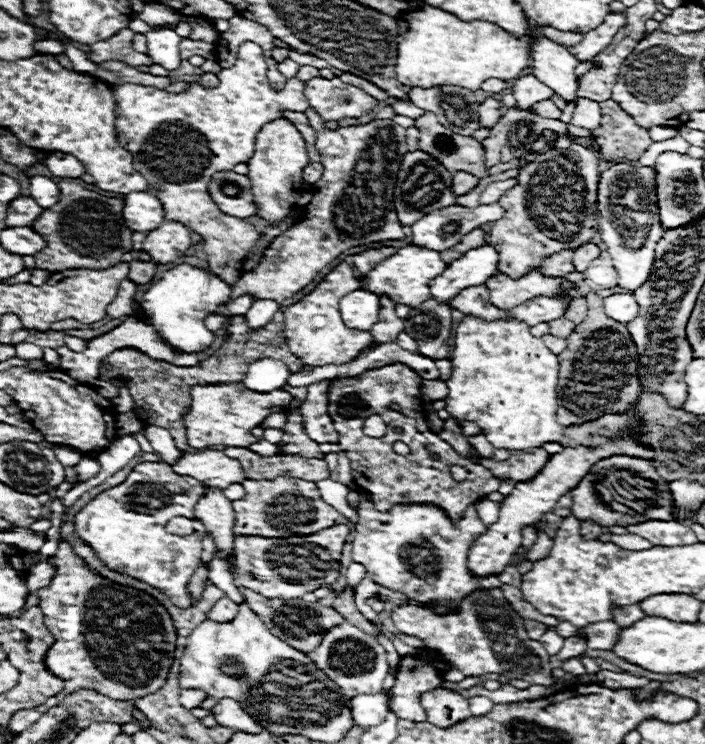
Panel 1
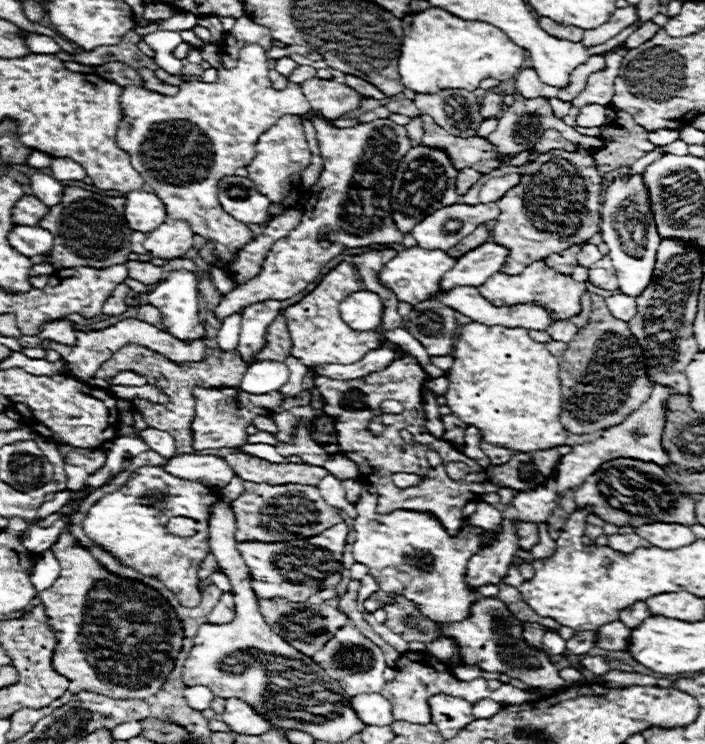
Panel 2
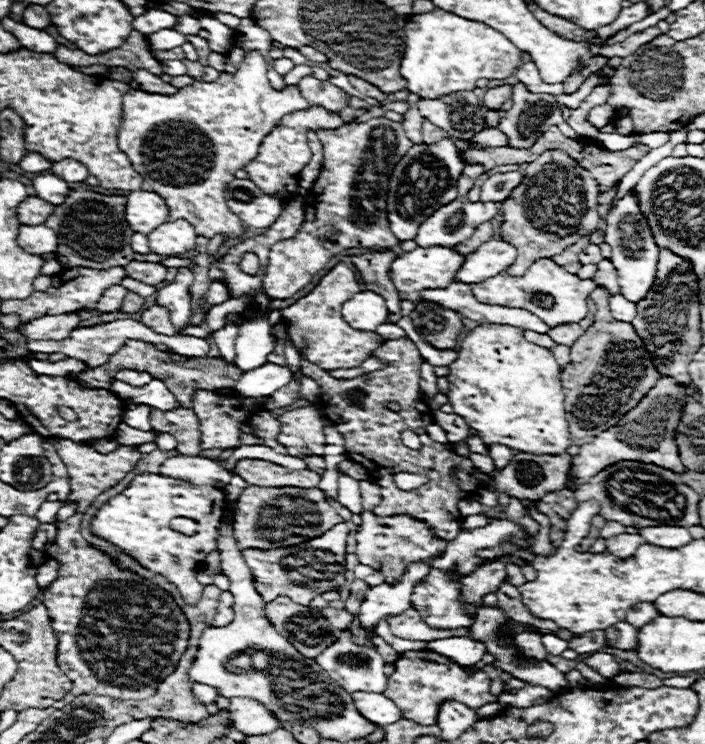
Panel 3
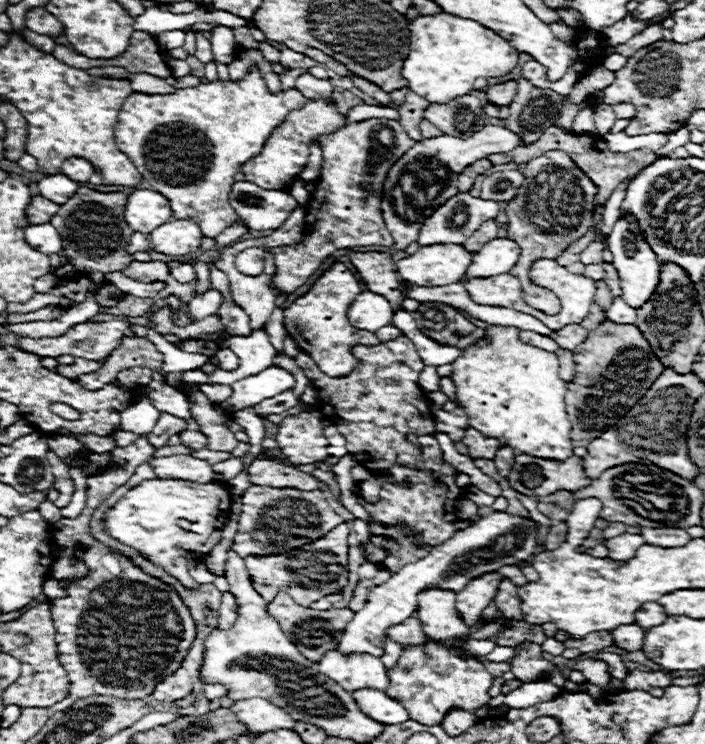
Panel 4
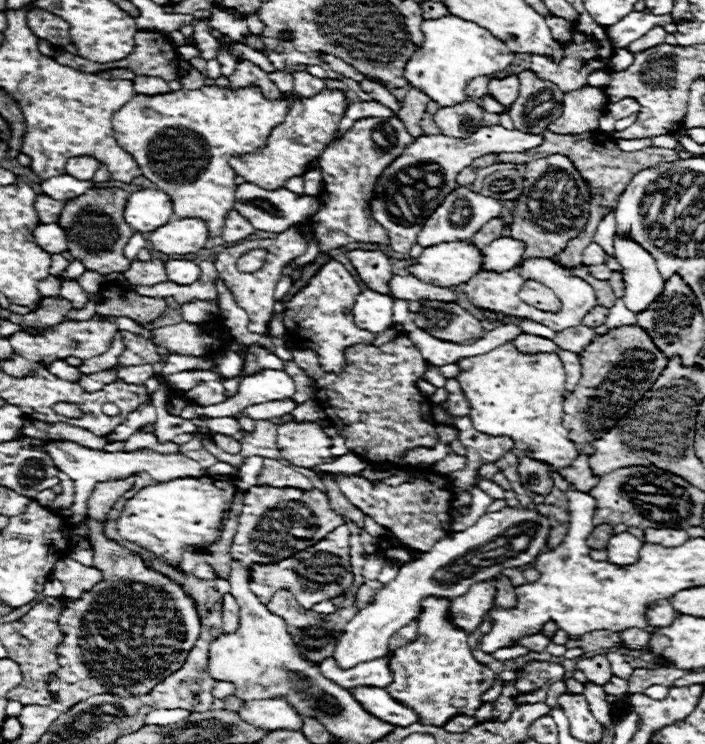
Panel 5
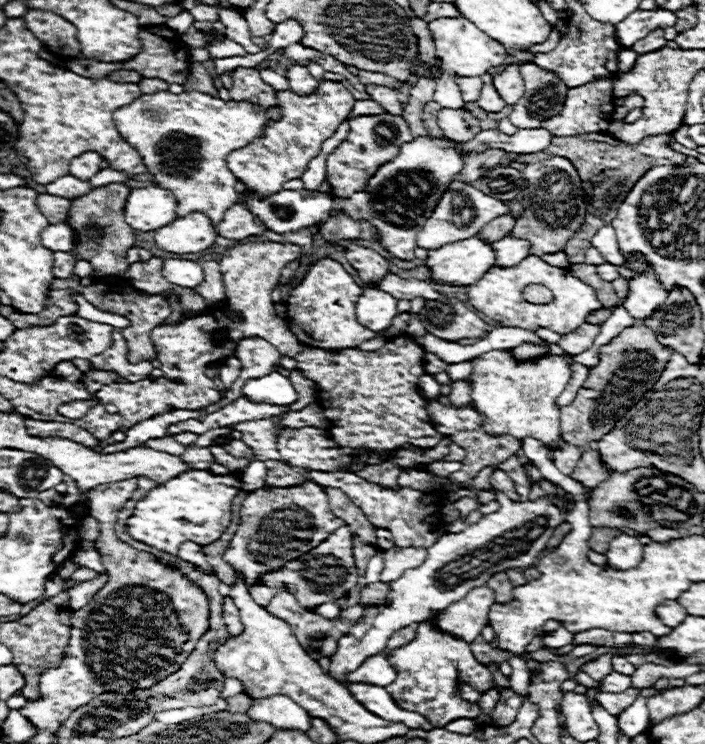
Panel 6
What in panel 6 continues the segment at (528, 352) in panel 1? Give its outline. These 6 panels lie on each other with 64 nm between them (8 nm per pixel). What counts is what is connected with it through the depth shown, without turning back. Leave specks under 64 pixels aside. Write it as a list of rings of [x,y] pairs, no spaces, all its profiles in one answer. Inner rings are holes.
[[[492,350],[484,354],[476,364],[468,380],[474,380],[472,402],[488,416],[486,430],[494,434],[516,434],[516,438],[534,436],[544,444],[560,440],[560,412],[554,408],[554,400],[564,392],[572,378],[572,370],[562,358],[546,354],[540,362],[516,362],[508,350]],[[564,446],[564,448],[558,448],[558,450],[554,452],[552,460],[554,460],[556,468],[558,468],[562,474],[572,476],[572,474],[574,474],[574,468],[576,468],[576,464],[578,464],[578,460],[580,460],[580,456],[582,456],[582,450],[580,450],[580,448]]]

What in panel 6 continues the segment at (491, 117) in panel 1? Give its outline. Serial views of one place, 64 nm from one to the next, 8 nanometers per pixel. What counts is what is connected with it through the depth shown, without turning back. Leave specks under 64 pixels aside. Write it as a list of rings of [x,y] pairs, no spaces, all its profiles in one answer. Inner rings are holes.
[[[508,64],[502,72],[494,74],[494,86],[506,104],[516,104],[524,94],[524,80],[520,74],[520,64]]]

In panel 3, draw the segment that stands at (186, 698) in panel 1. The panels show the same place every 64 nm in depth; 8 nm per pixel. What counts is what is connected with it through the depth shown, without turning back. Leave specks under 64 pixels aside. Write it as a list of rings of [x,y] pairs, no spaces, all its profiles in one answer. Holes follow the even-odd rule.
[[[194,684],[194,696],[204,702],[204,704],[210,704],[218,698],[218,690],[212,688],[212,686],[206,686],[206,684]]]

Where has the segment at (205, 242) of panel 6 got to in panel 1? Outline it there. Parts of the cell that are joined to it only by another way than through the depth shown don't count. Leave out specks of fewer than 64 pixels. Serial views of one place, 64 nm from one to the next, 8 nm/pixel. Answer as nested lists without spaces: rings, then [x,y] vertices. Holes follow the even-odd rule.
[[[164,220],[156,230],[146,234],[144,250],[152,256],[156,264],[168,264],[176,258],[184,256],[184,252],[192,246],[190,230],[182,222]]]

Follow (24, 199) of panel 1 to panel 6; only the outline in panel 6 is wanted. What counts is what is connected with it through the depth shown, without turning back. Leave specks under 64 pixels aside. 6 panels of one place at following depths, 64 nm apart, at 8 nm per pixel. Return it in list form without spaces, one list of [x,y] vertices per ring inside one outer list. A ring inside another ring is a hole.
[[[40,194],[42,200],[38,202],[40,212],[50,220],[50,222],[66,222],[68,220],[68,210],[72,206],[70,198],[60,198],[52,194]]]

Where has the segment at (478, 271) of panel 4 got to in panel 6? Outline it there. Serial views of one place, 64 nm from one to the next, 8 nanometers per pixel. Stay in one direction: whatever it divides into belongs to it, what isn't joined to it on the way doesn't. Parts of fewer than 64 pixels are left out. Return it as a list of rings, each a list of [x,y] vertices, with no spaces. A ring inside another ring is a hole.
[[[506,236],[494,242],[494,250],[498,254],[500,266],[516,266],[530,254],[530,242],[514,238],[514,236]]]

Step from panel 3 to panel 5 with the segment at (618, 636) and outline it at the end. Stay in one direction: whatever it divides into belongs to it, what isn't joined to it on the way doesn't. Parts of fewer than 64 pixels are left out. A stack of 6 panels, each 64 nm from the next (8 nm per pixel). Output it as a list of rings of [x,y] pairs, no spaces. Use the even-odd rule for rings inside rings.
[[[624,630],[620,634],[624,636],[624,646],[632,650],[640,650],[650,642],[650,634],[644,630]]]

